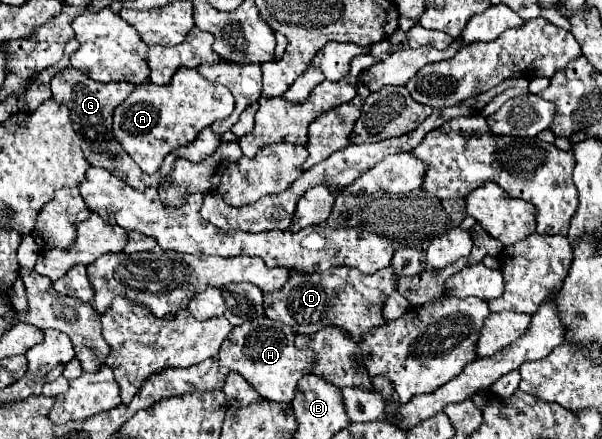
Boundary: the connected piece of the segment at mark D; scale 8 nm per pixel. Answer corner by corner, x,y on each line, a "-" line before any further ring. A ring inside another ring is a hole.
334,267
322,273
300,273
290,275
286,287
266,295
266,315
270,319
282,321
294,329
294,333
310,335
326,325
340,327
346,331
354,343
362,343
364,335
380,327
384,321
384,303
398,289
398,277
392,267
380,269
374,275
364,275
352,267

